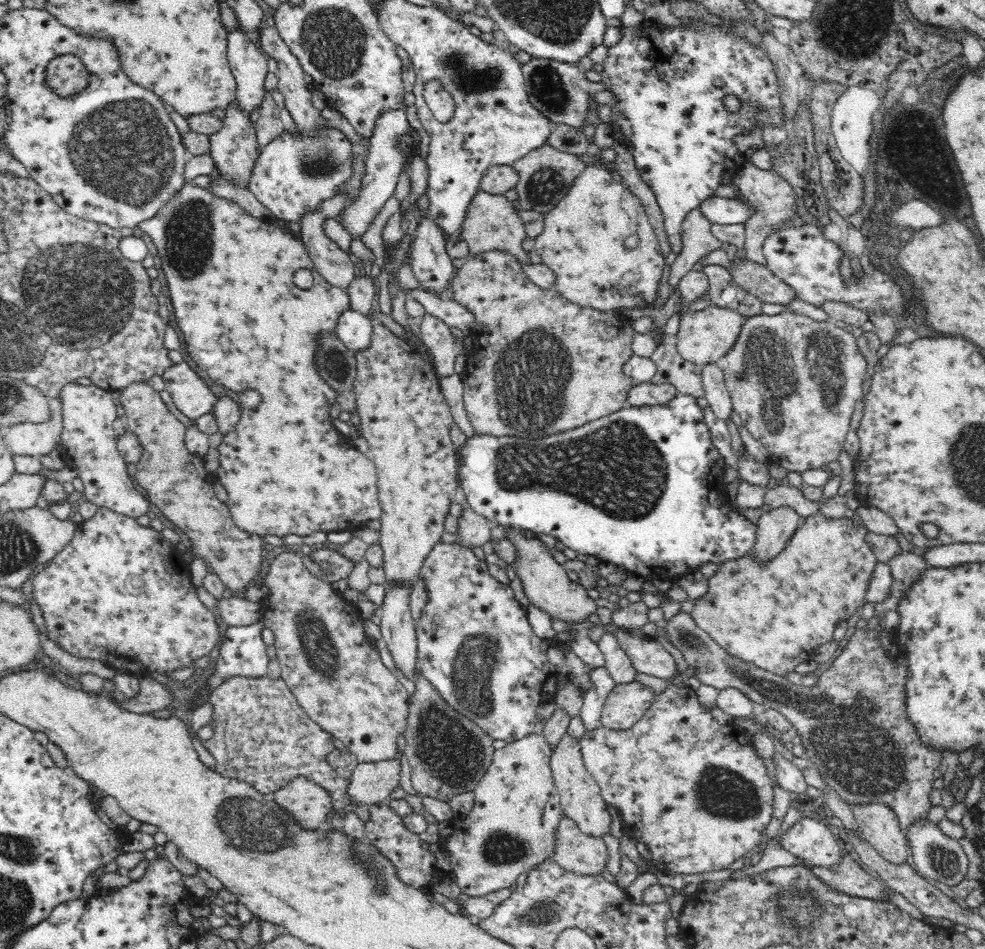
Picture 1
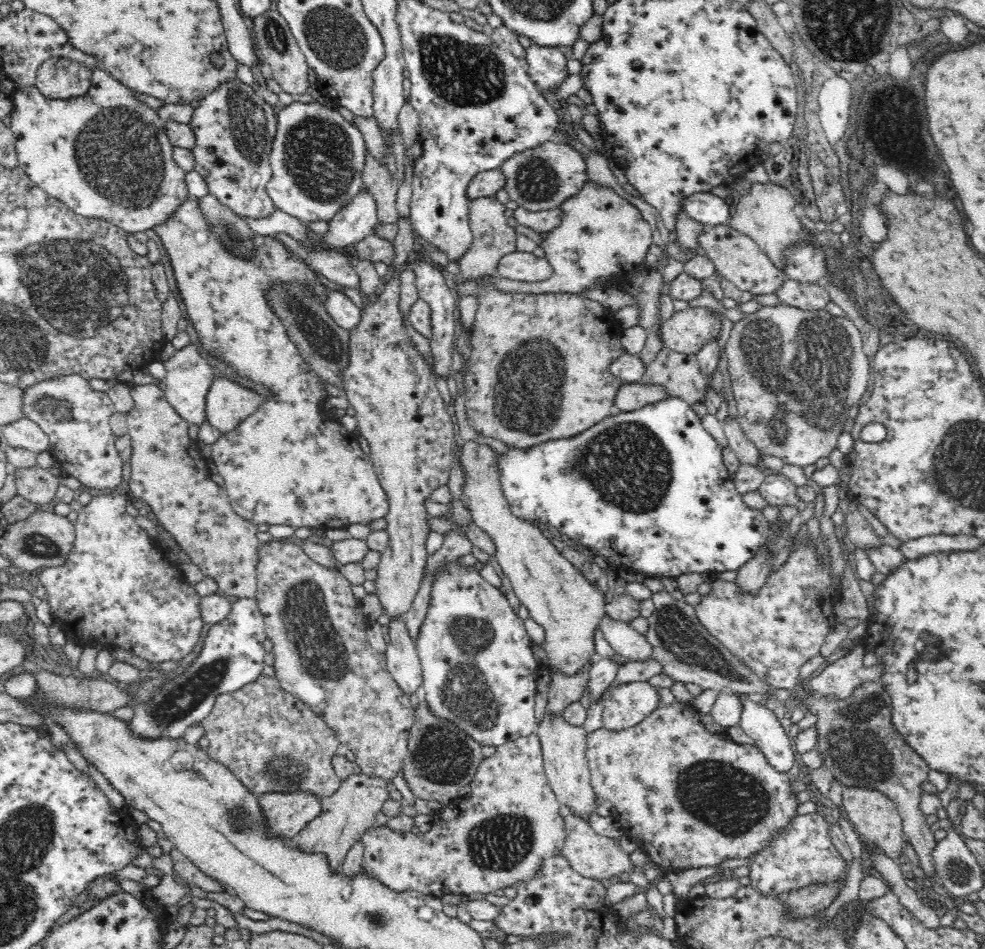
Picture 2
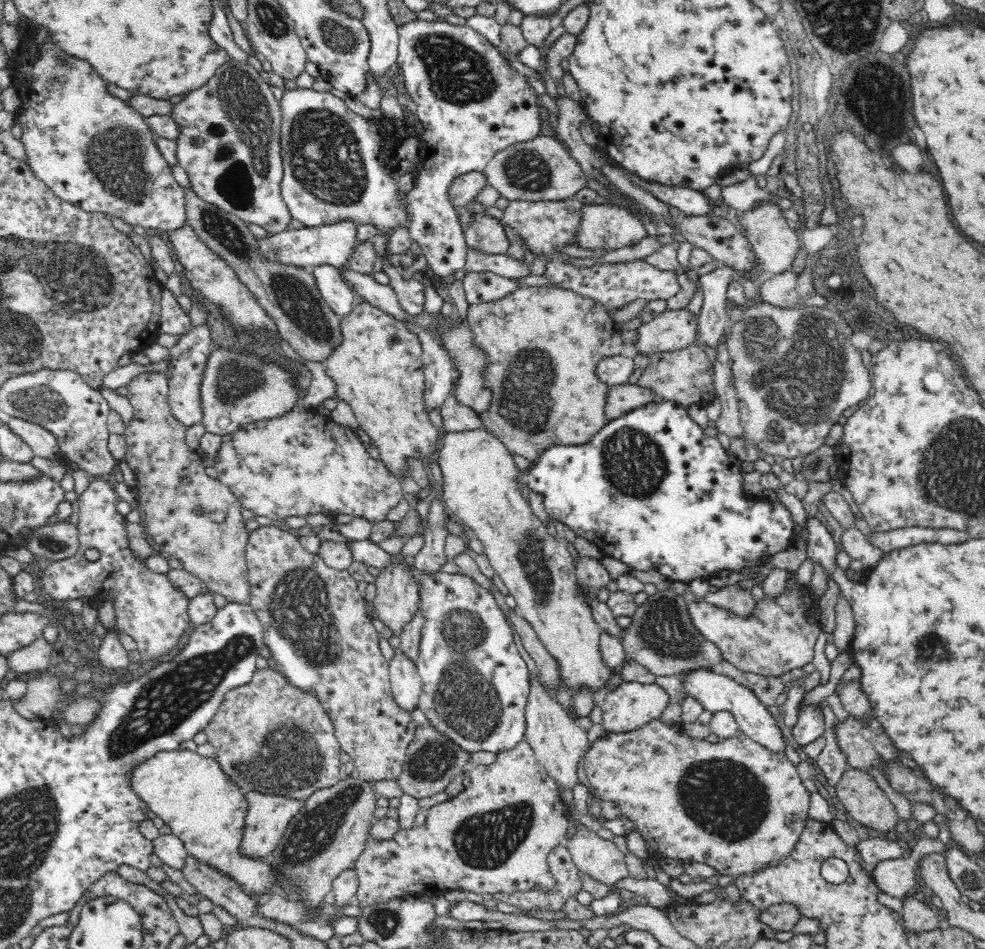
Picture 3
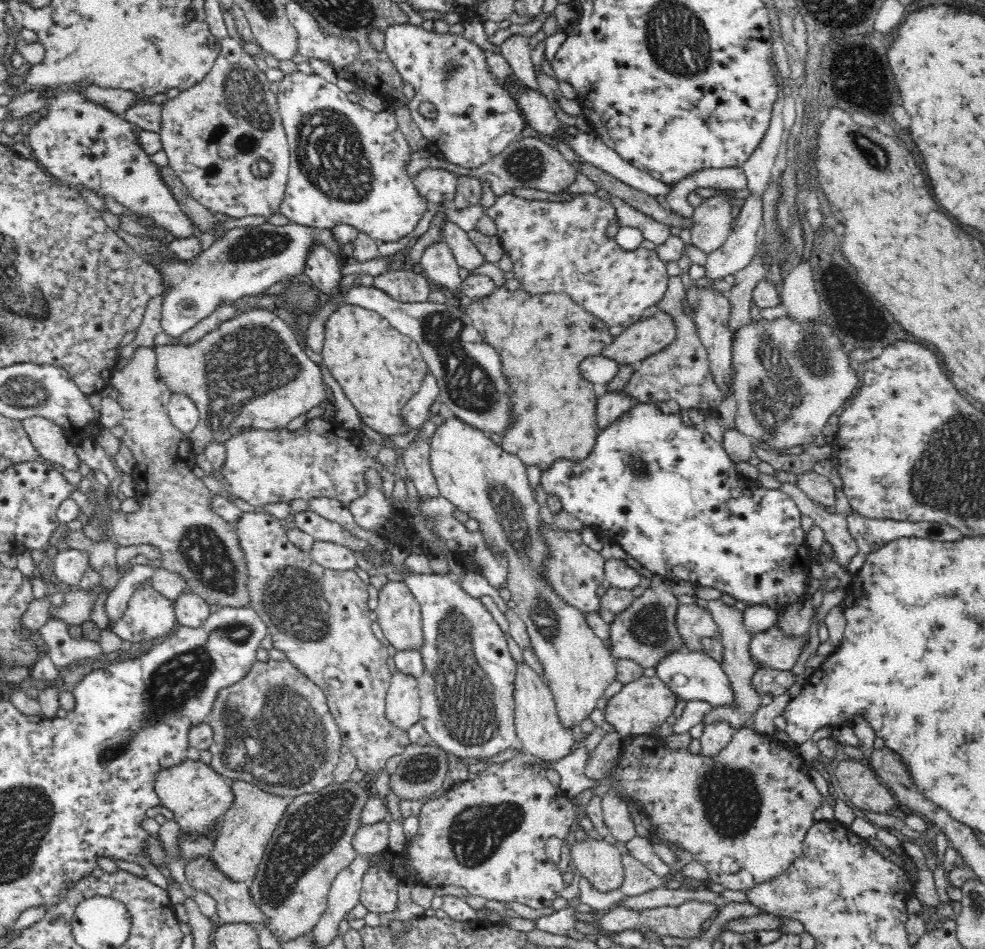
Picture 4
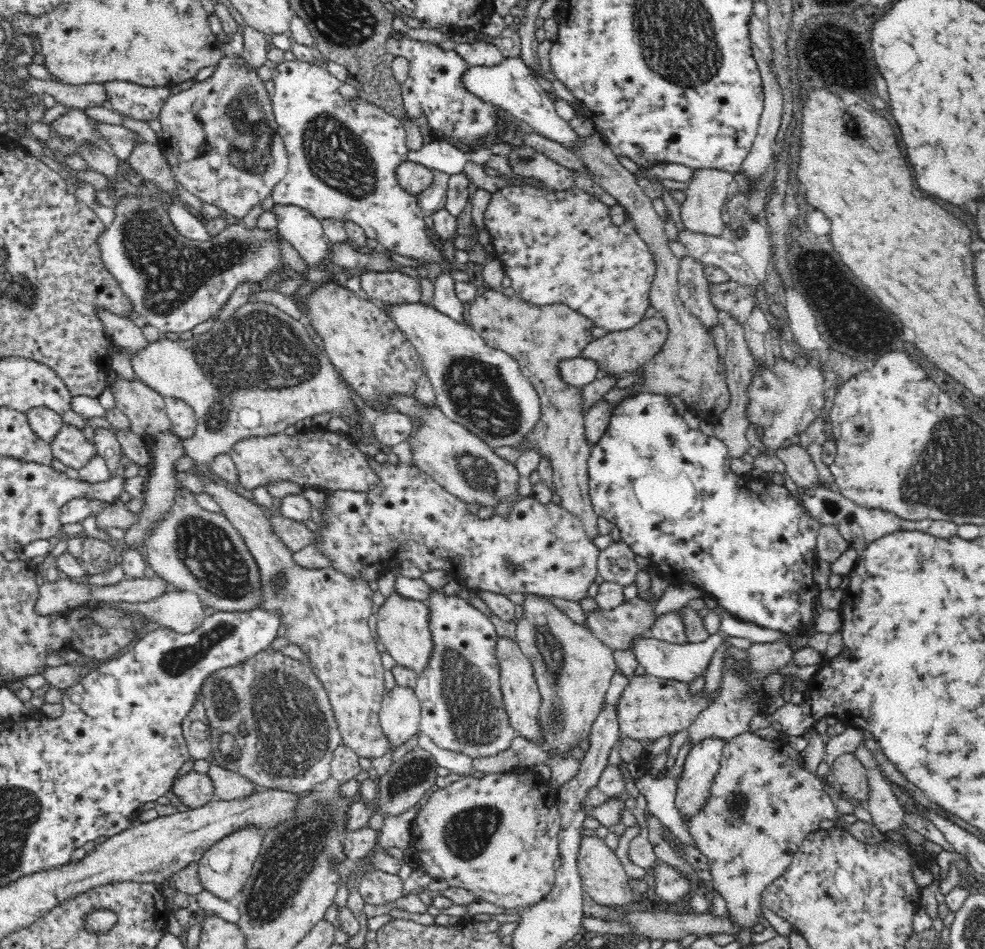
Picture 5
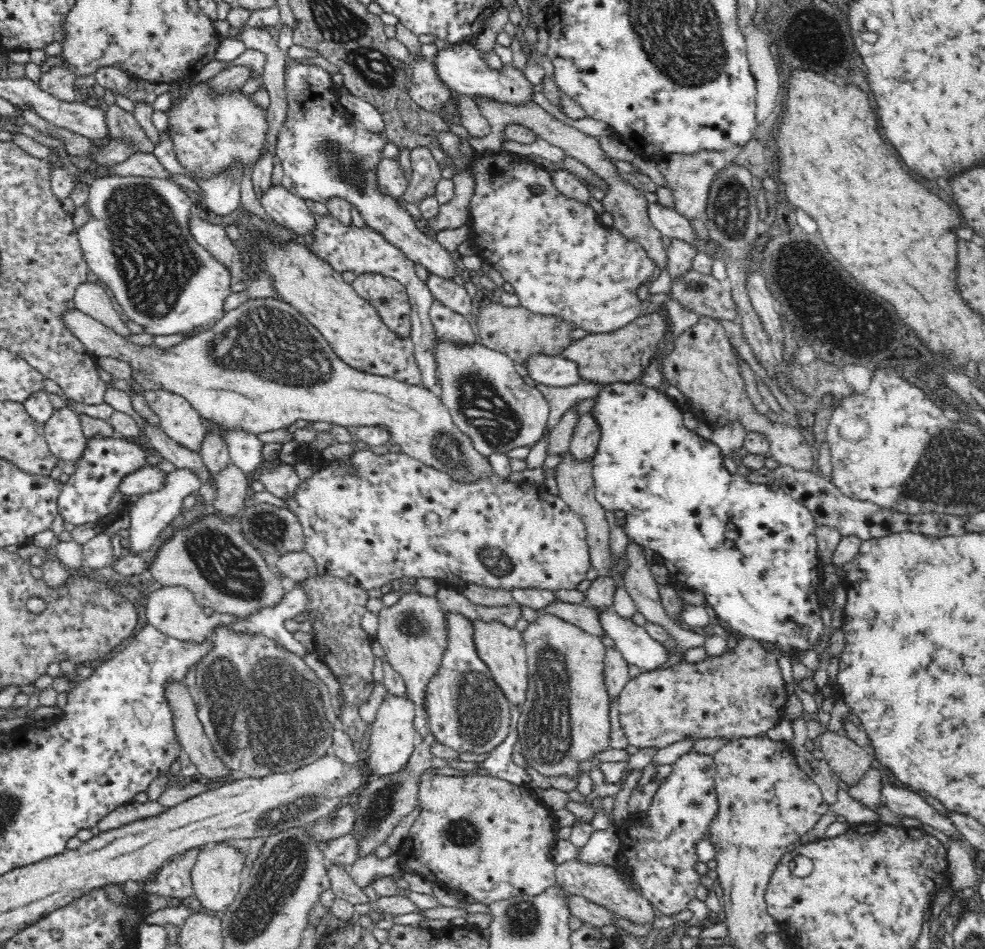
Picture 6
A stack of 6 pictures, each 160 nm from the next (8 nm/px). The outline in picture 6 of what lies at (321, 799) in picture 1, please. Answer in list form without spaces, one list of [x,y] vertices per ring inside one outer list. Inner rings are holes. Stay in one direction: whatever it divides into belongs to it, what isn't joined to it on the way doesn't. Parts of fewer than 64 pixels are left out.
[[[172,684],[166,690],[166,699],[170,701],[174,713],[174,728],[177,739],[180,741],[183,752],[198,767],[198,778],[208,783],[210,787],[224,783],[230,783],[230,770],[224,762],[216,755],[213,744],[210,742],[206,731],[203,729],[200,719],[197,717],[197,704],[191,696],[188,688],[183,684]],[[222,841],[200,849],[191,870],[191,880],[194,895],[202,903],[202,907],[211,912],[221,913],[232,905],[239,893],[243,874],[247,868],[246,859],[246,851],[232,846],[229,841]]]

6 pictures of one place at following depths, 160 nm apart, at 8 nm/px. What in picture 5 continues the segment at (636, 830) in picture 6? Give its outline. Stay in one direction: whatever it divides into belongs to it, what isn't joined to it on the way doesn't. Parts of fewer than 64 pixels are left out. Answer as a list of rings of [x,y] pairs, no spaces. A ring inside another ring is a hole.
[[[704,738],[684,755],[684,776],[677,782],[676,806],[682,816],[694,816],[710,796],[712,778],[718,773],[725,739]],[[657,860],[652,870],[656,874],[656,894],[662,902],[666,902],[666,906],[678,905],[690,892],[688,880],[682,877],[676,868]]]

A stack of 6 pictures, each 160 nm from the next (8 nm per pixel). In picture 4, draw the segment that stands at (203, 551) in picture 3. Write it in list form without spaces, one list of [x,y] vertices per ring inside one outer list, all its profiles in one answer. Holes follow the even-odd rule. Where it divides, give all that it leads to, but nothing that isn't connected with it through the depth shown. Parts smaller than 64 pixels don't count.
[[[154,346],[136,349],[133,360],[122,371],[112,372],[110,383],[119,392],[117,401],[123,408],[123,426],[126,429],[121,441],[131,450],[135,460],[133,484],[141,506],[135,513],[120,512],[112,516],[108,514],[115,543],[118,546],[158,546],[162,558],[156,565],[184,577],[190,592],[201,596],[208,604],[234,608],[249,606],[246,561],[239,543],[237,526],[224,520],[212,509],[212,500],[216,494],[206,487],[202,478],[193,473],[196,461],[191,450],[190,437],[176,429],[170,421],[167,404],[173,392],[167,387],[164,377],[157,369]]]

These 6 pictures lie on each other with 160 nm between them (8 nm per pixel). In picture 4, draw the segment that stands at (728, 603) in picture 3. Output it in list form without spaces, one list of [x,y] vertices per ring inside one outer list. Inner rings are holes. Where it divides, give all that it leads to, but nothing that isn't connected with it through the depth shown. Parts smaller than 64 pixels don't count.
[[[711,599],[706,602],[706,608],[712,613],[714,622],[720,626],[720,635],[722,635],[722,645],[724,648],[724,664],[722,669],[728,675],[730,683],[732,683],[732,691],[736,695],[736,703],[740,708],[716,708],[705,715],[703,721],[705,724],[710,724],[714,720],[727,720],[734,728],[748,726],[753,720],[754,713],[761,706],[761,696],[759,696],[753,688],[752,677],[754,677],[757,668],[752,663],[751,655],[749,654],[749,645],[751,642],[751,634],[747,630],[744,621],[744,611],[736,608],[734,605],[724,603],[722,599]]]

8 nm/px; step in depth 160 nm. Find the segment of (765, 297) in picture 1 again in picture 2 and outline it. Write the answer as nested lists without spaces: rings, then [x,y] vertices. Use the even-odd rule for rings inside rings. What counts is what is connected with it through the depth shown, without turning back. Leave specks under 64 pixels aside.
[[[727,225],[711,226],[698,237],[701,248],[706,250],[707,256],[713,262],[716,271],[732,282],[738,290],[753,296],[774,295],[787,280],[787,275],[779,269],[758,247],[752,237],[737,232]]]

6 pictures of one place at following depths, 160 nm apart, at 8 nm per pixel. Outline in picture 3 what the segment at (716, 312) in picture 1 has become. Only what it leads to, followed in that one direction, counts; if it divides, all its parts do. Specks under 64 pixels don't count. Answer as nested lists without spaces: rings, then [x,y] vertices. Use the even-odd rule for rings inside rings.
[[[666,309],[650,322],[637,328],[635,347],[638,352],[659,355],[698,344],[699,322],[688,309]]]

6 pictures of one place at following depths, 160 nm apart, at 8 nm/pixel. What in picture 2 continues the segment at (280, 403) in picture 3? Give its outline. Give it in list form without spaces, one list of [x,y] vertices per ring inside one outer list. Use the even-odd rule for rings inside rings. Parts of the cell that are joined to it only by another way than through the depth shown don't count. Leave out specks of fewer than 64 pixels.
[[[218,377],[214,379],[206,395],[206,416],[208,423],[221,434],[238,427],[246,416],[256,412],[262,404],[262,396],[244,388],[232,380]]]

